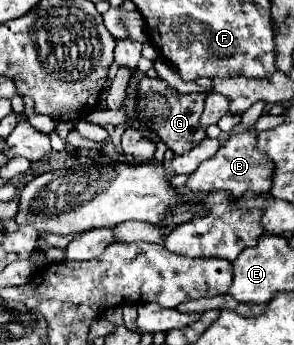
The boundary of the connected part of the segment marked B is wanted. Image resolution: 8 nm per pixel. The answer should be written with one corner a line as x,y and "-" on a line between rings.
248,130
248,132
232,134
224,142
224,146
216,152
214,158
210,158
208,162
202,162
188,176
186,188
192,192
222,190
222,192
228,192
232,198
240,198
248,190
252,194
266,194
272,184
270,176
272,176
272,162
268,162
268,158
264,158
264,154
256,150
256,130

